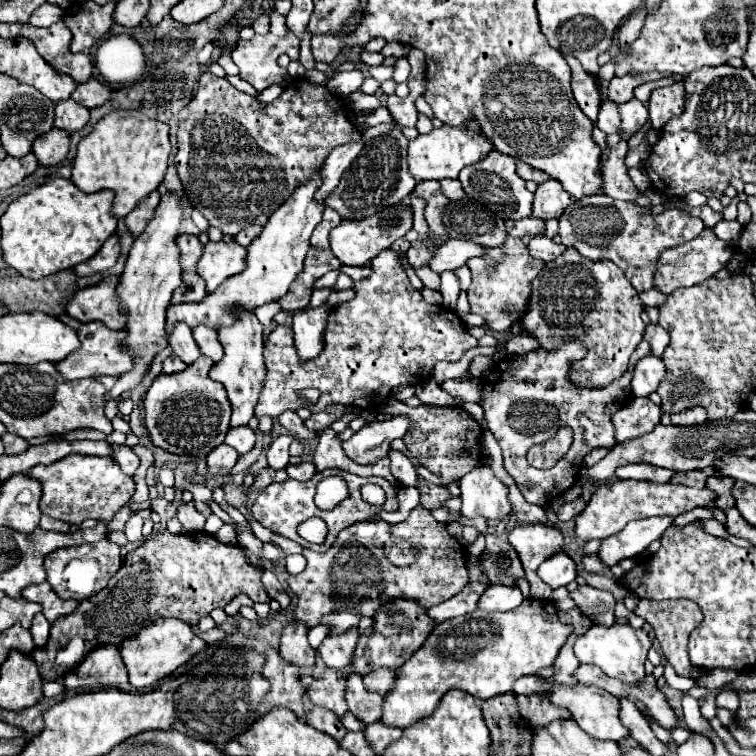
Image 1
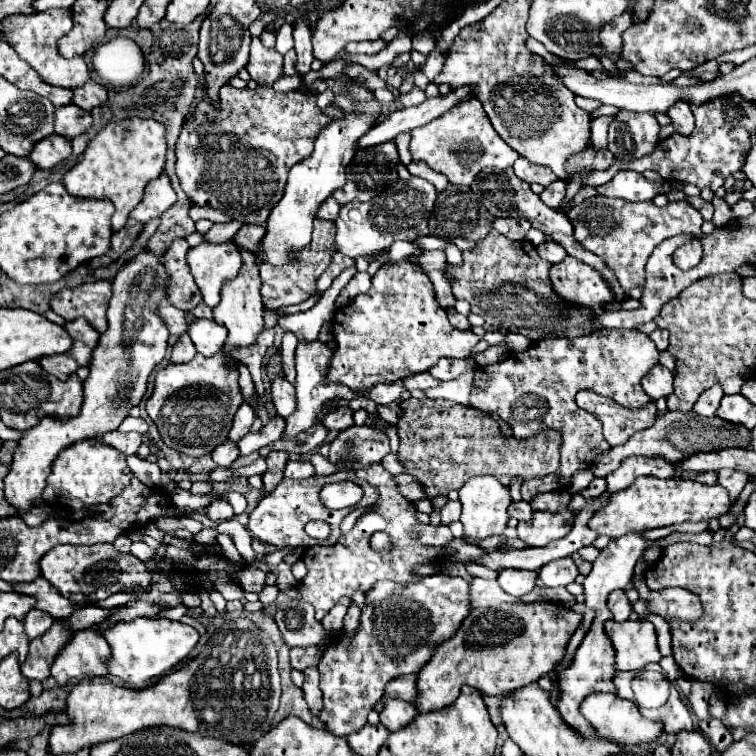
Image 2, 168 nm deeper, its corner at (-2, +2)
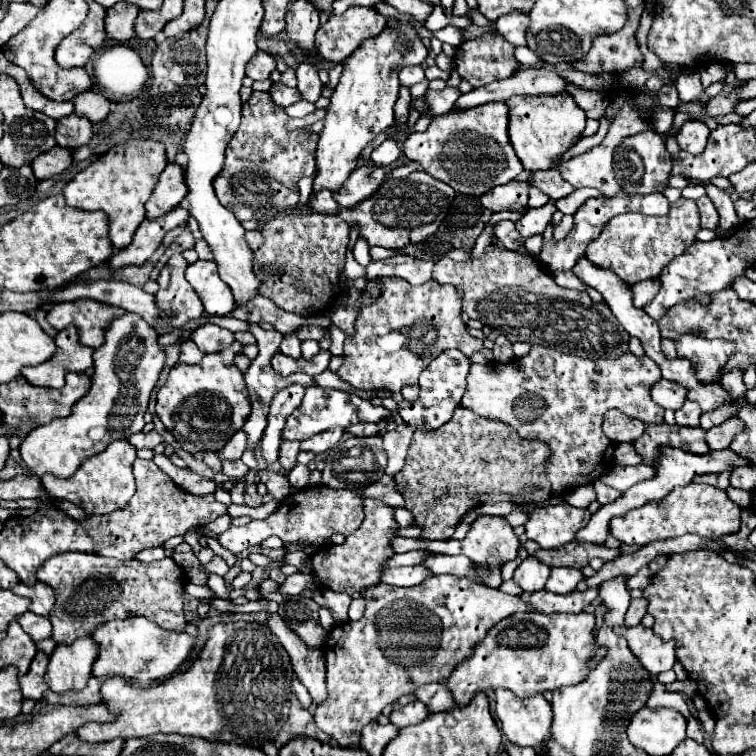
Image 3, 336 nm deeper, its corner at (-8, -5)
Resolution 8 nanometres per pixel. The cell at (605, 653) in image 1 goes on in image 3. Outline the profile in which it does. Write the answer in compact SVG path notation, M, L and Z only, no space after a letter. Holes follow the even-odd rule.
M622 625L622 627L614 627L614 633L628 641L630 651L636 655L640 665L650 675L668 671L676 663L672 641L664 641L652 629L646 629L642 625L634 625L634 627Z

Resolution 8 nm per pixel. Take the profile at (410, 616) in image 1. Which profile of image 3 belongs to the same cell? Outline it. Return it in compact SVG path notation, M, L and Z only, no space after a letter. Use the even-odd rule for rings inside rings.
M436 575L414 587L394 587L386 583L368 587L364 617L358 621L338 623L324 645L328 699L316 707L314 721L318 729L328 733L340 747L358 747L360 731L368 723L376 721L386 705L412 693L418 685L444 681L448 673L452 673L452 667L472 655L472 645L482 641L484 633L496 625L496 621L520 611L524 613L532 609L514 595L454 575Z

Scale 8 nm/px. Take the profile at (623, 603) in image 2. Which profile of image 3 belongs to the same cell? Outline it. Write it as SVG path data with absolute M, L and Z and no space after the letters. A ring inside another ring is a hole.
M632 599L630 607L626 611L626 625L632 627L632 625L640 623L644 615L646 615L646 601L644 599Z

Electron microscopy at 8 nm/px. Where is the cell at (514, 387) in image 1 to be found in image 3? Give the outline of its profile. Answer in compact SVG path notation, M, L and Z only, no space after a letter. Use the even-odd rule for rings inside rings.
M534 345L528 355L514 359L512 363L488 363L470 365L466 393L462 397L462 407L474 411L486 419L498 419L508 423L524 439L546 441L552 449L552 459L548 465L548 479L552 483L554 495L566 495L574 487L594 483L612 467L612 441L602 431L602 415L608 409L622 409L629 417L640 419L646 424L660 424L664 421L664 409L650 399L650 387L660 381L660 367L648 357L636 357L630 351L620 357L610 359L582 359L576 355L566 355L550 347Z

